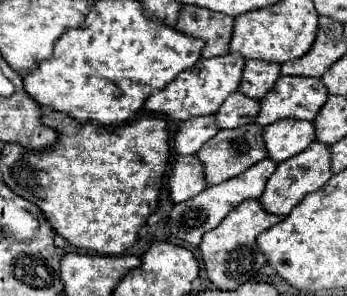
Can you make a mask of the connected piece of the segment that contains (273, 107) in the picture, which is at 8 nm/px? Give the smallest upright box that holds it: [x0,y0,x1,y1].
[256,77,328,125]

